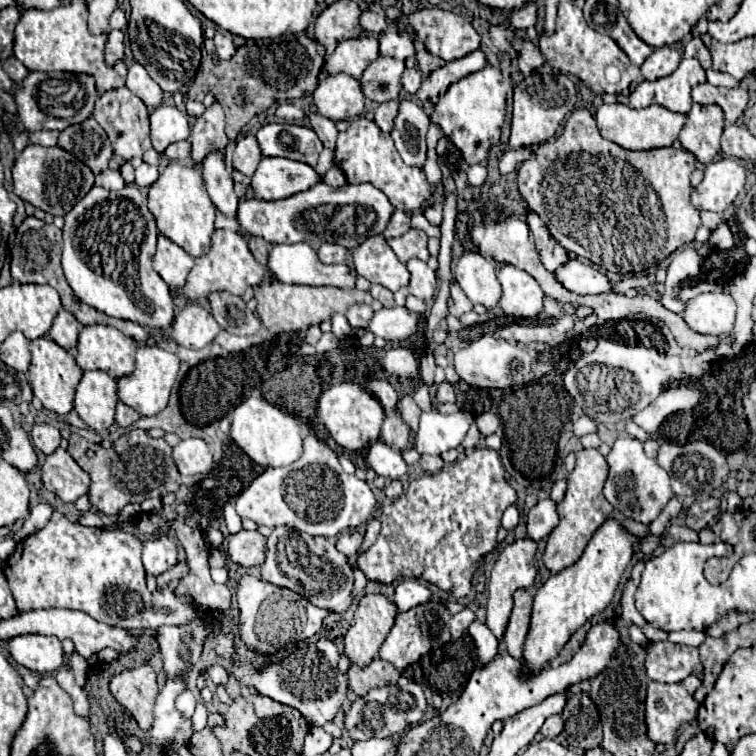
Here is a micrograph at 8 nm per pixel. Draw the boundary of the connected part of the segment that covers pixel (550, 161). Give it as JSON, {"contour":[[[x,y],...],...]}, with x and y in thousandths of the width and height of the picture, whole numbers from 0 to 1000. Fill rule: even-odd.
{"contour":[[[775,143],[759,146],[746,161],[743,177],[735,185],[728,185],[709,196],[709,209],[696,212],[685,222],[685,249],[698,267],[698,272],[717,288],[728,310],[759,339],[783,344],[786,349],[799,352],[804,360],[833,362],[854,360],[862,352],[870,352],[902,323],[918,320],[923,304],[926,280],[913,272],[913,230],[921,225],[923,212],[902,196],[868,196],[854,201],[828,198],[794,180],[786,153]],[[831,249],[825,267],[812,267],[802,257],[812,251]]]}

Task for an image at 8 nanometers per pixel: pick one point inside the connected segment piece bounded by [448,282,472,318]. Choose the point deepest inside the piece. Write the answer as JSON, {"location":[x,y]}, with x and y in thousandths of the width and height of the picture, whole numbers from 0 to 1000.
{"location":[610,403]}

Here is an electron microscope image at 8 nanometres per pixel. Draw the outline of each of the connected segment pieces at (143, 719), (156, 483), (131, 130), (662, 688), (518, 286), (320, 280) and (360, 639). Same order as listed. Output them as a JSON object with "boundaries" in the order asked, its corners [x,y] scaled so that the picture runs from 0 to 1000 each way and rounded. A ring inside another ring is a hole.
{"boundaries":[[[[190,878],[175,886],[164,886],[161,892],[146,899],[148,921],[180,950],[188,966],[198,966],[201,960],[201,937],[209,921],[206,889]]],[[[175,569],[175,571],[169,571],[169,574],[167,574],[167,585],[159,585],[159,587],[164,587],[164,590],[161,590],[164,595],[156,590],[156,585],[153,585],[153,590],[148,590],[148,593],[135,593],[132,587],[119,587],[116,582],[106,579],[106,574],[95,574],[90,585],[93,585],[93,587],[90,587],[93,603],[95,603],[95,606],[103,611],[103,616],[106,616],[108,622],[114,622],[114,624],[119,627],[119,632],[122,632],[116,656],[119,656],[122,669],[124,669],[130,677],[135,677],[135,680],[153,683],[153,680],[156,680],[167,667],[172,667],[172,664],[190,664],[193,659],[212,659],[214,653],[220,653],[220,651],[233,651],[233,648],[238,646],[238,624],[235,624],[235,619],[233,619],[233,614],[230,614],[230,608],[228,608],[228,593],[220,587],[217,579],[201,579],[201,577],[196,577],[193,569]],[[114,593],[124,593],[124,603],[122,603],[122,606],[116,606],[114,601],[108,601]]],[[[167,114],[143,119],[127,132],[127,143],[124,143],[122,153],[143,177],[153,206],[159,206],[164,212],[188,206],[188,188],[198,180],[198,167],[196,167],[196,143],[180,124],[175,124]]],[[[913,894],[913,918],[902,902],[876,905],[860,902],[854,918],[854,971],[865,984],[884,984],[905,955],[915,955],[923,942],[918,913],[926,907],[921,894]]],[[[667,349],[659,357],[659,370],[664,376],[664,394],[659,405],[667,415],[680,421],[709,421],[714,415],[720,389],[701,362]]],[[[405,320],[362,323],[357,333],[357,354],[370,373],[468,381],[471,360],[458,349],[426,349],[418,331]]],[[[484,786],[476,791],[468,810],[468,825],[455,841],[455,865],[471,881],[487,881],[497,868],[503,852],[521,828],[524,802],[505,786]]]]}

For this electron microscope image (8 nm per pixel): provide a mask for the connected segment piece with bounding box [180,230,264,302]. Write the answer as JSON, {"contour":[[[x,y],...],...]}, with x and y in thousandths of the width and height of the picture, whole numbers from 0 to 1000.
{"contour":[[[286,304],[280,312],[278,333],[259,341],[259,349],[246,368],[246,376],[238,381],[238,389],[254,399],[270,397],[270,394],[275,394],[275,389],[291,386],[291,384],[320,392],[328,381],[339,378],[347,370],[347,362],[349,362],[349,357],[347,357],[347,352],[341,352],[341,347],[331,336],[323,312],[317,312],[307,304]]]}

